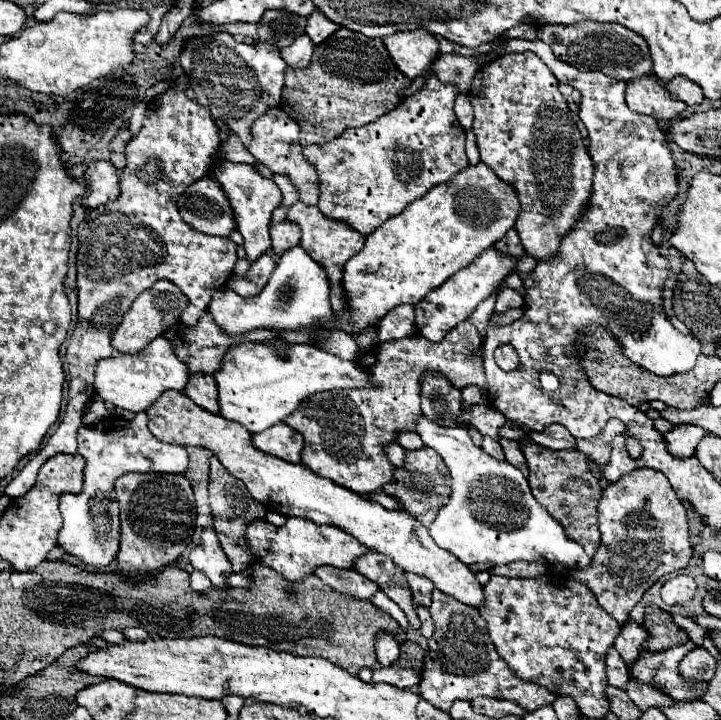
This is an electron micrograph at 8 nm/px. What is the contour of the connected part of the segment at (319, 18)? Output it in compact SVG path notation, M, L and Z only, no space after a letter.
M316 10L312 16L308 16L306 34L310 36L310 40L312 40L314 44L320 44L320 42L324 42L332 32L336 32L338 28L340 28L338 24L334 24L332 20L328 20L324 14L320 14L320 12Z

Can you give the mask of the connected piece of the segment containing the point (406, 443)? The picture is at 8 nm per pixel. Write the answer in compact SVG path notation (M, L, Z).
M402 432L400 436L398 436L398 442L406 448L406 450L418 450L424 442L418 438L418 434L416 432Z

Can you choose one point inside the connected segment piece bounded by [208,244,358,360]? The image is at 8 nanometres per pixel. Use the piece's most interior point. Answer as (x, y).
(297, 296)

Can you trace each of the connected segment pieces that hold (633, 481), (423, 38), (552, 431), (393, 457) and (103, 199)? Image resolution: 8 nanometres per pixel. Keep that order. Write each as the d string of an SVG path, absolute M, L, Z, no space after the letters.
M638 468L618 482L610 482L608 488L602 492L600 504L598 504L598 526L602 534L602 542L598 552L592 556L592 562L588 568L572 572L572 578L586 584L598 604L612 614L620 624L628 620L630 610L636 606L636 602L644 596L644 592L662 576L672 574L680 568L684 568L692 556L692 546L688 542L688 518L686 508L676 498L668 478L662 472L656 472L652 468Z
M424 28L396 32L392 36L386 36L384 44L398 70L408 78L424 76L440 54L436 36Z
M516 422L515 424L523 429L531 437L532 441L546 448L563 450L576 447L576 439L561 424L552 424L542 432L532 431L526 428L526 426L519 425Z
M390 444L388 446L388 450L386 450L386 454L388 454L388 458L390 458L390 462L394 464L394 466L404 466L404 460L406 460L406 450L400 446L400 444Z
M100 160L100 162L88 164L84 180L88 184L88 194L82 200L82 206L86 206L86 208L96 208L118 196L120 176L110 162Z

